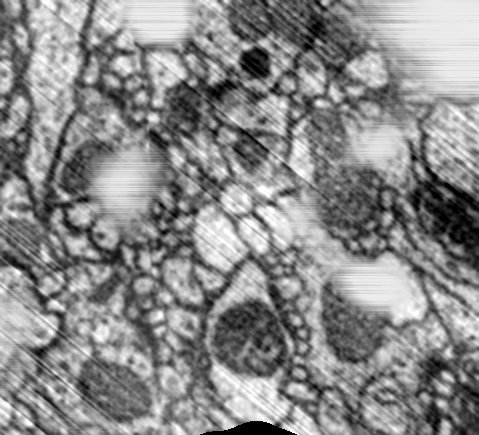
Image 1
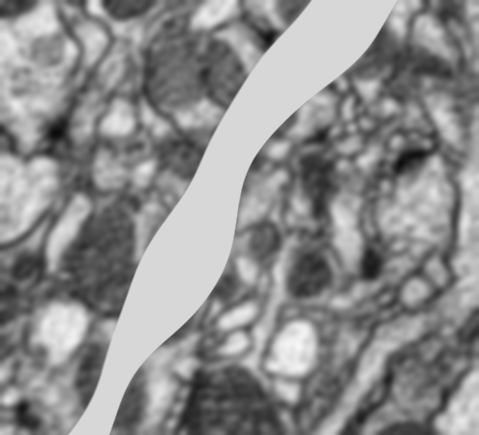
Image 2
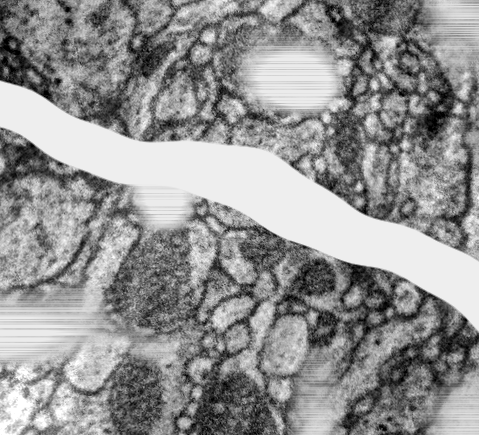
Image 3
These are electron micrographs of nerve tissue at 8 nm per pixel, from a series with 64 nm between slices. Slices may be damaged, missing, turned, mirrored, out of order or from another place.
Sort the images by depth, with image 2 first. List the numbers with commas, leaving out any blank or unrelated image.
2, 3, 1

